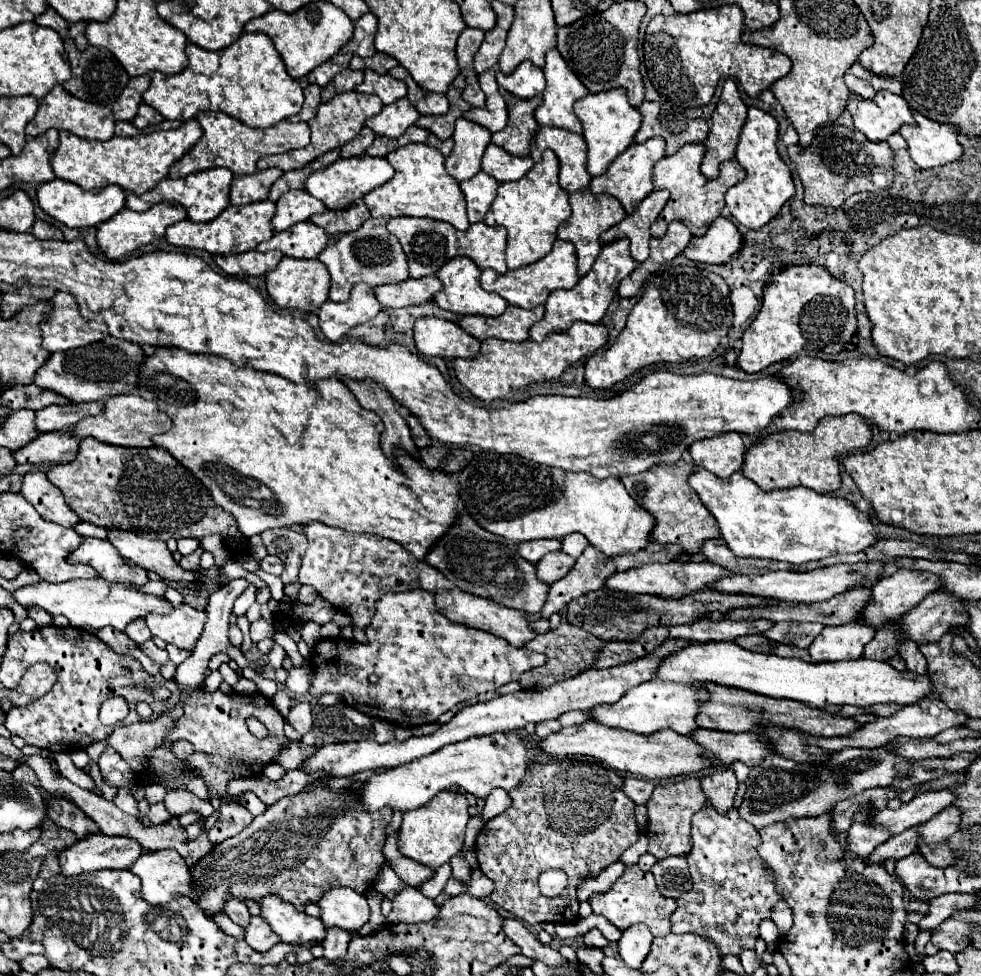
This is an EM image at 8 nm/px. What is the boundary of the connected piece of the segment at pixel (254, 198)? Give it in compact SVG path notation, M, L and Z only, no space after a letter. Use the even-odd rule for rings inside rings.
M268 168L260 170L248 176L234 176L232 188L230 188L230 202L236 206L250 204L250 202L260 202L268 198L270 186L282 176L282 170L278 168Z

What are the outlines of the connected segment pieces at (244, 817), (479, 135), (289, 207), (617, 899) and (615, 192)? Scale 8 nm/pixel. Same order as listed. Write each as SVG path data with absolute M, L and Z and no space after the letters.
M222 800L216 826L212 828L212 830L216 830L218 838L214 838L212 844L224 842L224 840L236 836L236 834L242 832L250 822L252 822L252 816L242 808L242 804L230 802L230 800Z
M466 118L456 120L456 130L454 130L454 150L446 158L446 170L448 174L462 182L480 172L480 162L486 146L490 144L490 132L484 130L484 126L472 124Z
M290 190L278 198L276 214L272 218L272 226L276 232L282 232L298 222L306 222L310 216L324 212L326 206L310 196L306 190Z
M628 866L622 874L622 878L606 892L590 898L594 914L602 914L610 924L614 924L618 930L626 930L632 924L646 924L654 936L668 936L670 934L670 916L676 910L676 902L672 898L666 898L656 888L652 872L644 872L638 866Z
M650 138L642 144L632 144L628 146L616 160L610 162L610 168L606 168L606 172L602 176L596 176L592 178L590 182L590 190L594 194L610 194L610 196L616 196L620 200L620 204L624 206L626 214L634 212L636 206L654 190L654 184L652 184L652 170L654 170L654 164L666 156L666 144L664 144L664 138Z

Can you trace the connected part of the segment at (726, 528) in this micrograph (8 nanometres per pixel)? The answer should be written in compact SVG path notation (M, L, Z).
M696 468L688 482L716 518L728 548L740 558L804 564L832 554L860 552L878 540L878 530L870 522L870 516L840 496L818 494L802 486L766 492L740 472L724 480L704 468Z

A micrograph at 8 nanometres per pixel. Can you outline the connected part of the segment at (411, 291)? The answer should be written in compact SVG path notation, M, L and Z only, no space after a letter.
M436 276L426 278L408 278L398 284L390 286L376 286L376 298L384 308L404 308L404 306L416 306L432 300L432 296L442 288L440 280Z

